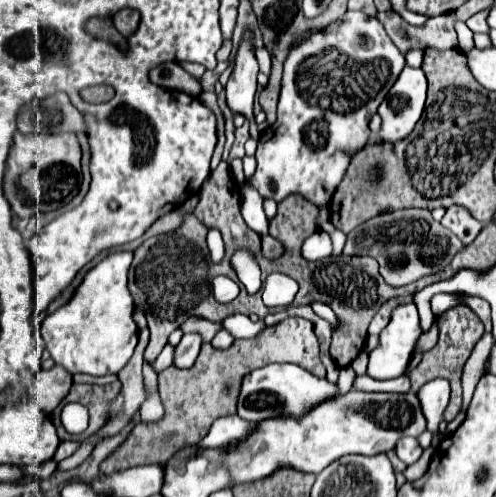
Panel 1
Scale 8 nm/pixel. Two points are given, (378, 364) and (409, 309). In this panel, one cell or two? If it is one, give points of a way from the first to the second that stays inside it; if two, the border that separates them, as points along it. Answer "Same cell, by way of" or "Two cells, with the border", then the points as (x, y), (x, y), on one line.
Same cell, by way of (413, 319)

